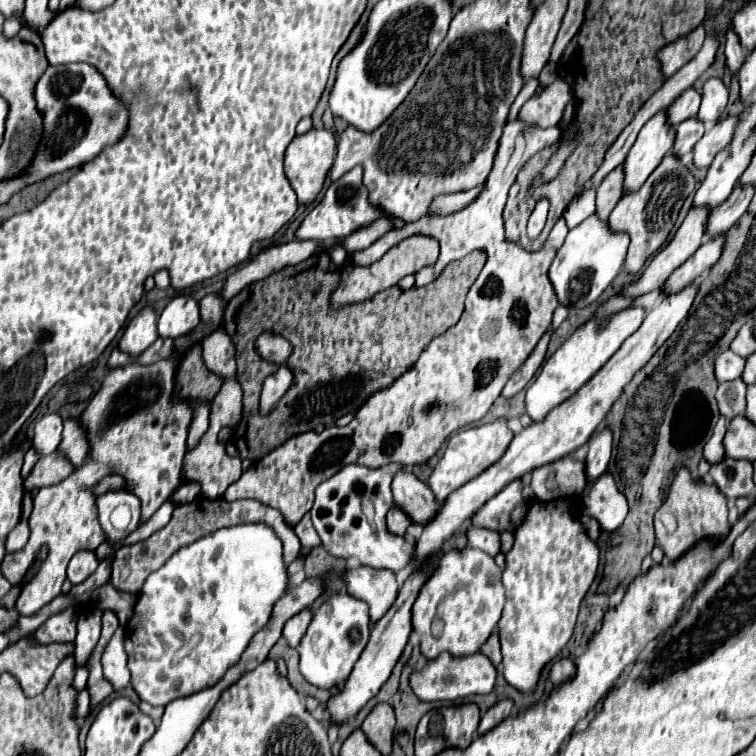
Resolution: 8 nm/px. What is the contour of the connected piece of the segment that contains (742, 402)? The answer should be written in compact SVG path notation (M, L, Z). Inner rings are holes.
M742 379L720 383L716 391L720 414L731 421L746 409L746 383Z

